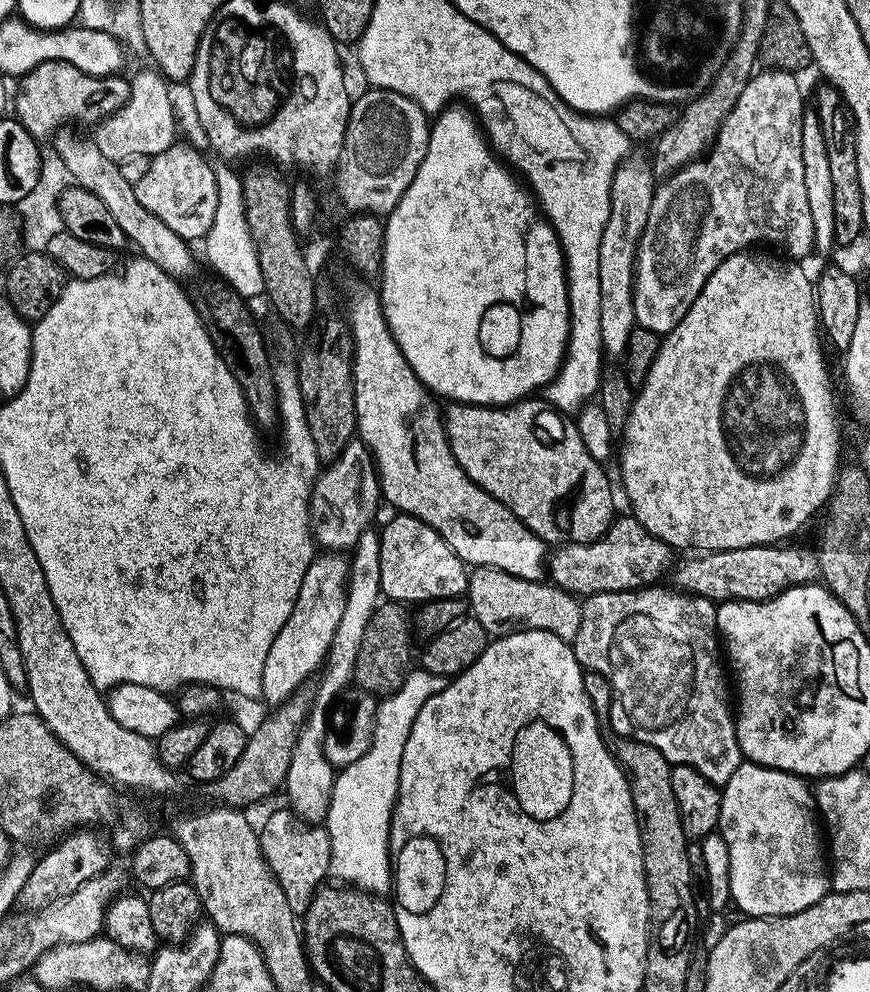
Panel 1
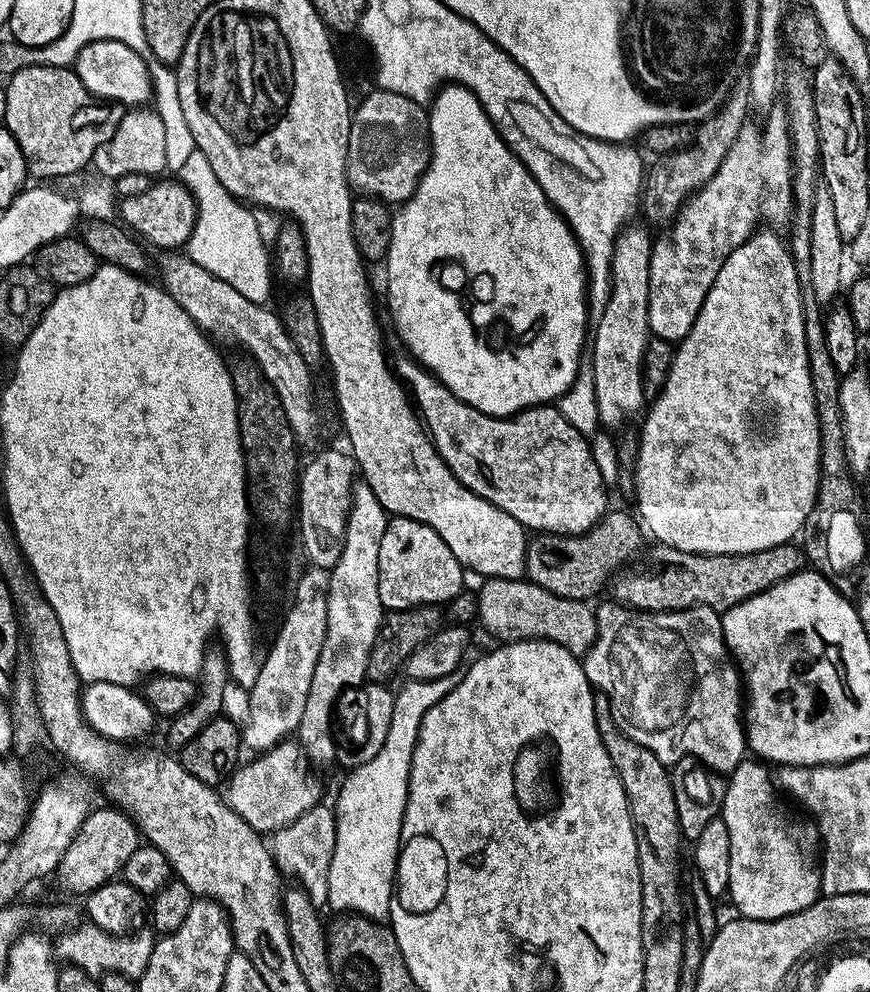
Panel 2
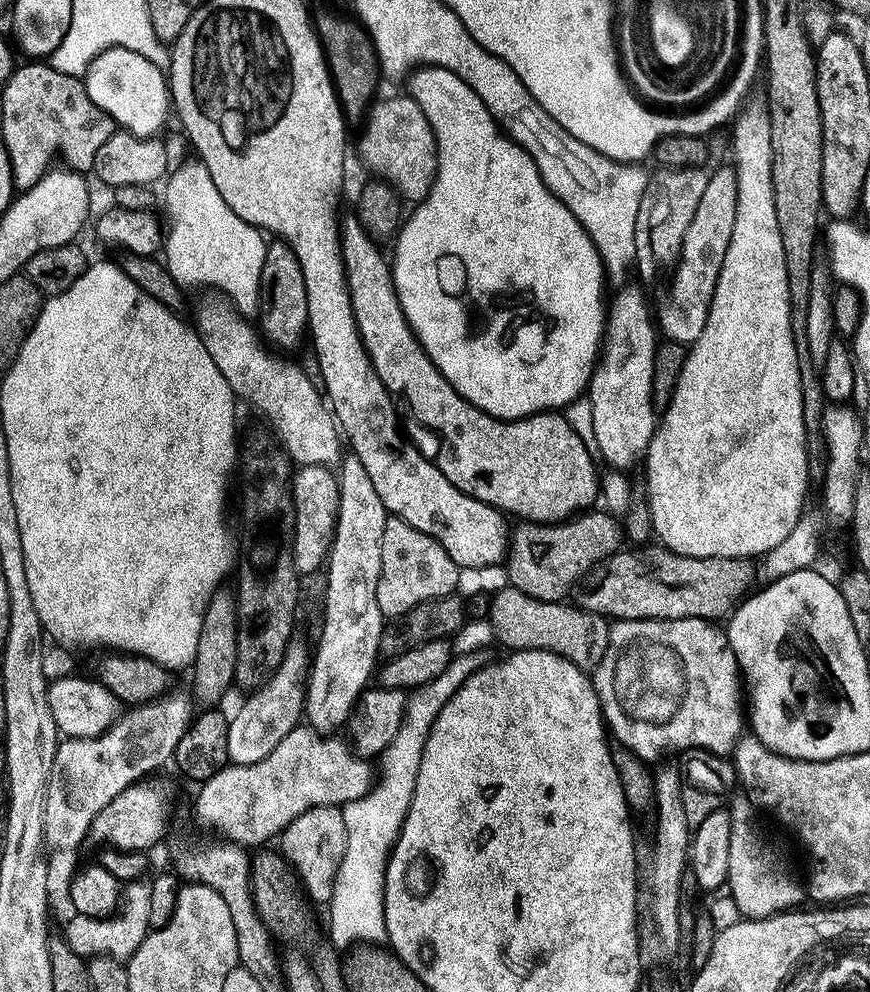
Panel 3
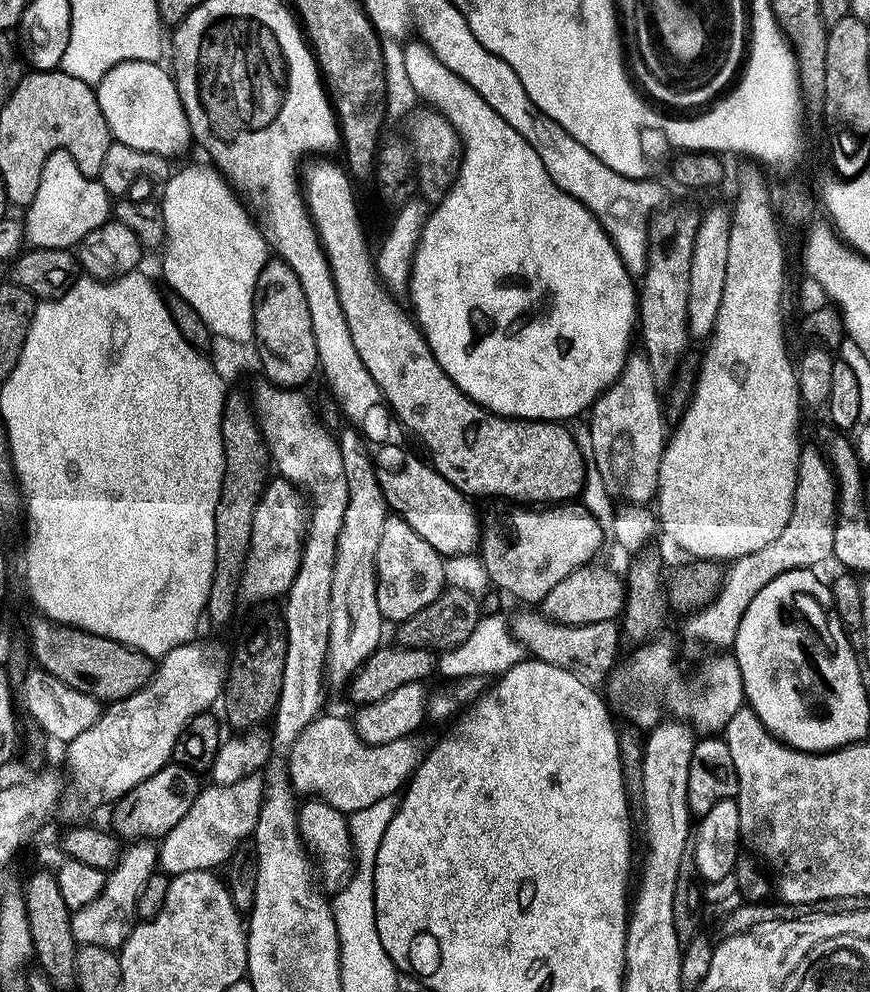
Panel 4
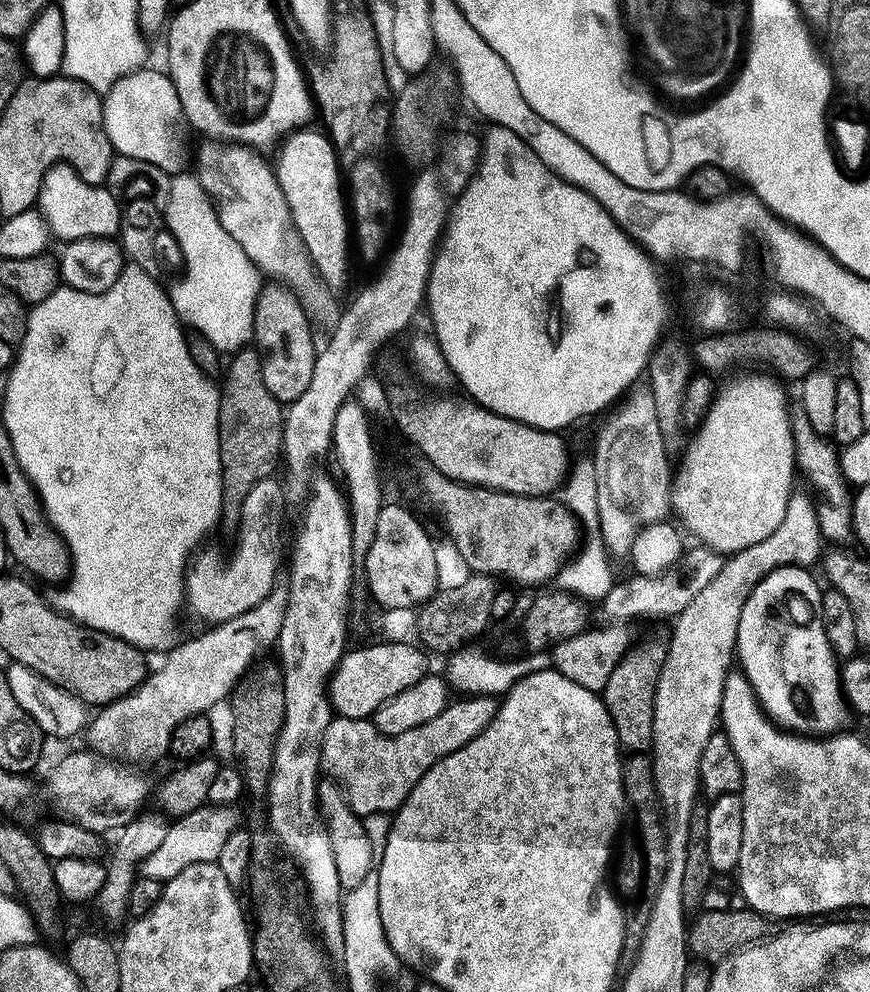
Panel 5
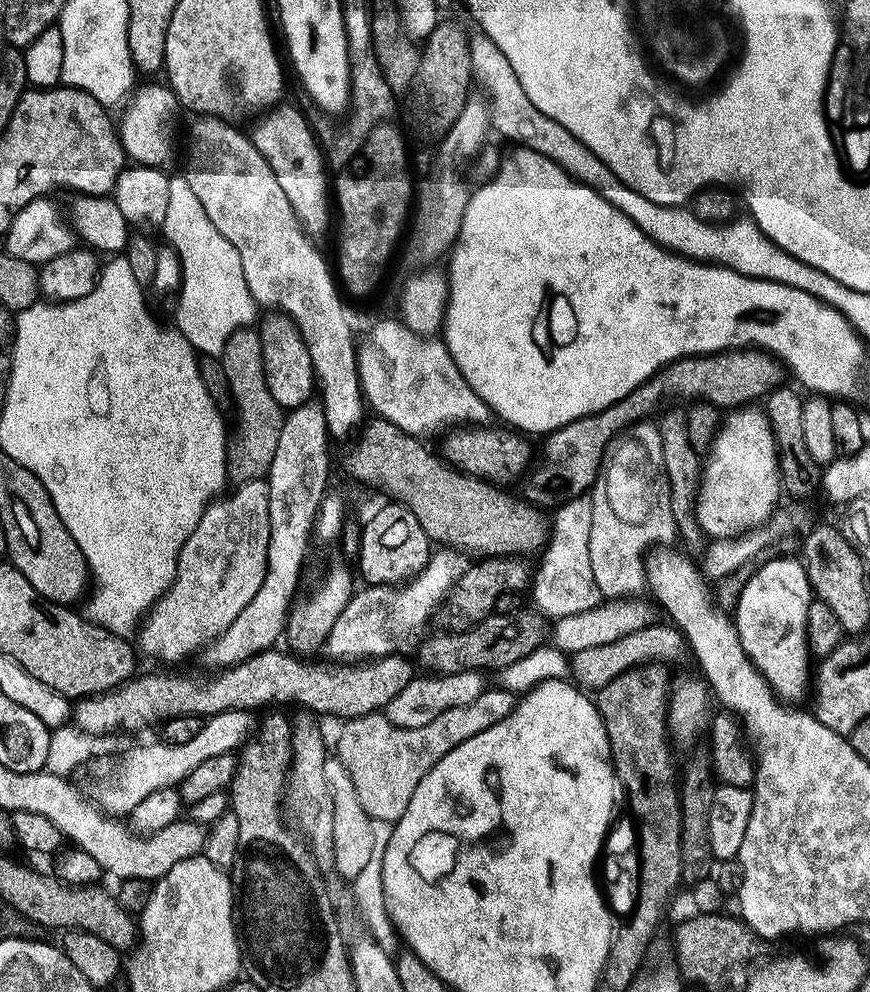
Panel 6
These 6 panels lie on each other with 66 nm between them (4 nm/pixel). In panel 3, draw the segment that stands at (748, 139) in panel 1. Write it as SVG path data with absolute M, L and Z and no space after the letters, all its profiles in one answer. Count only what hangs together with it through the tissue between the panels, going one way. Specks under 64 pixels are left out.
M731 167L715 169L709 178L697 213L686 230L681 244L679 260L674 265L676 273L668 288L668 297L660 308L658 328L669 341L690 346L702 334L706 318L710 314L710 302L718 274L722 270L722 258L726 258L726 246L730 246L730 234L736 217L736 173Z

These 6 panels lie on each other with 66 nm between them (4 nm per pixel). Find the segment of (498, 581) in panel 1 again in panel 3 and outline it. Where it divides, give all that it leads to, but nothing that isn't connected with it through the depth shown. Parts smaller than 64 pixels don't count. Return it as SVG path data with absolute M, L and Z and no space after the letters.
M509 586L491 597L487 621L492 624L493 637L497 641L501 640L505 649L546 650L566 658L579 668L595 669L597 665L605 663L610 651L609 621L584 608L569 604L530 598L530 594L522 594L522 590Z

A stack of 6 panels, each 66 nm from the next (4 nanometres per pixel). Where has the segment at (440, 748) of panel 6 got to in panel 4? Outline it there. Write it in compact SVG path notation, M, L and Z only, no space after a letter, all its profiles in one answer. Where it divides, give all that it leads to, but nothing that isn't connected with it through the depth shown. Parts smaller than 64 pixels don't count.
M321 714L298 734L286 756L288 779L297 793L308 792L304 794L326 801L339 812L351 814L366 810L366 806L374 806L379 800L395 797L420 765L422 748L420 752L416 738L367 744L357 734L351 719Z

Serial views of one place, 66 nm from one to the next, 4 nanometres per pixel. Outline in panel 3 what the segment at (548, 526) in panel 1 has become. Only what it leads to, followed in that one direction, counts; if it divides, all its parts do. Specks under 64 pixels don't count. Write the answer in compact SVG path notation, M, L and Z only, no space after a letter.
M350 214L346 218L343 217L340 230L340 254L344 258L344 279L347 280L348 292L352 295L352 309L354 310L356 325L360 331L360 340L364 343L364 349L378 374L378 378L383 382L389 393L396 398L401 396L408 403L408 408L412 411L413 418L418 423L425 424L430 431L437 432L440 435L440 457L435 457L434 460L436 467L442 470L442 474L446 474L446 478L450 478L450 482L454 486L458 486L458 490L462 490L468 496L473 496L475 500L481 500L483 504L489 504L491 508L499 508L501 512L509 517L520 516L516 518L524 522L559 524L585 510L591 509L595 505L592 503L598 500L598 469L596 470L595 464L597 461L587 452L582 439L578 438L578 434L567 424L566 418L559 411L553 410L550 412L537 412L535 416L524 416L521 420L499 420L497 416L486 414L481 408L475 408L470 401L462 398L462 394L458 394L458 390L454 390L454 386L450 386L450 382L446 382L446 378L440 373L438 366L434 366L434 362L428 357L426 350L413 334L411 326L408 325L408 320L402 314L402 306L398 302L398 294L392 281L392 270L389 261L386 256L384 260L383 254L376 248L379 248L377 243L368 236L367 230L362 227L355 215Z

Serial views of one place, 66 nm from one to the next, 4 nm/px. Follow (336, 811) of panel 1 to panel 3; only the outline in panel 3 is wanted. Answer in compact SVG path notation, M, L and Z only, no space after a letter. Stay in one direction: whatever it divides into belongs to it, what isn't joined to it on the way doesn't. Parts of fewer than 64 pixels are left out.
M487 620L465 621L463 627L450 640L452 651L457 656L448 663L442 674L438 674L438 678L426 682L408 696L402 726L398 726L394 742L390 742L390 746L386 746L386 750L378 757L380 768L378 764L378 775L371 790L362 798L343 805L346 850L342 854L338 874L334 878L334 894L326 905L328 920L332 923L328 932L332 935L331 943L337 949L348 950L363 944L372 946L385 939L384 875L388 872L392 850L396 847L408 807L414 798L414 782L418 778L418 766L422 766L422 750L426 746L426 738L442 706L446 706L446 702L454 698L466 678L470 678L478 669L484 667L486 657L474 651L490 642L493 643L493 640L492 624Z

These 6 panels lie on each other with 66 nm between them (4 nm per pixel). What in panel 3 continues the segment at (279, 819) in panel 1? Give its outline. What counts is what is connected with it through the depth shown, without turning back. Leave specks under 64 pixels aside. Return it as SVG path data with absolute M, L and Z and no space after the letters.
M334 804L314 806L298 814L298 818L294 818L294 822L290 822L279 834L278 842L281 848L279 851L282 854L284 851L289 860L287 863L298 875L303 895L313 905L314 903L320 906L328 905L334 894L334 878L338 874L338 866L346 850L346 822L343 811Z

